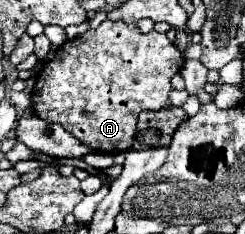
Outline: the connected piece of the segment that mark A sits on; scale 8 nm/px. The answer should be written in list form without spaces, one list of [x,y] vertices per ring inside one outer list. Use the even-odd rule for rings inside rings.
[[[103,21],[97,29],[65,41],[35,77],[33,113],[63,125],[97,153],[131,149],[141,111],[163,109],[169,103],[169,79],[183,67],[181,51],[165,33],[141,33],[137,25]]]

